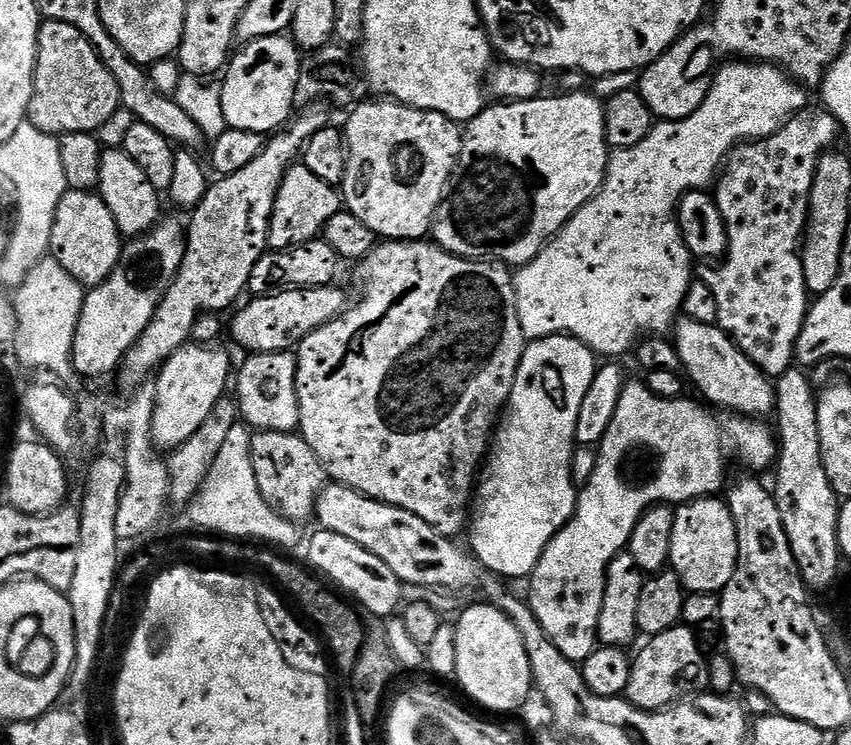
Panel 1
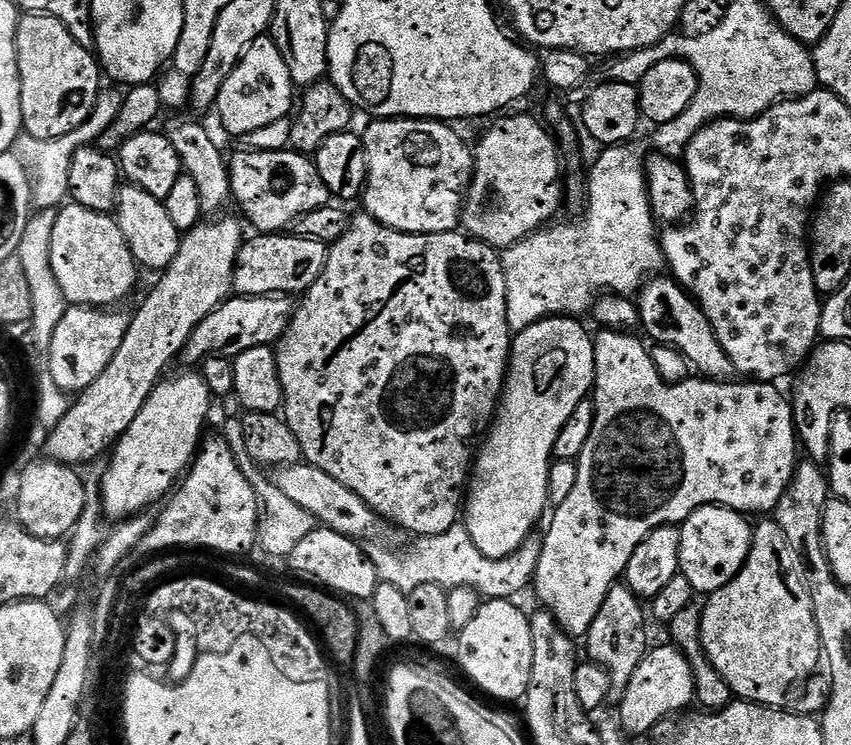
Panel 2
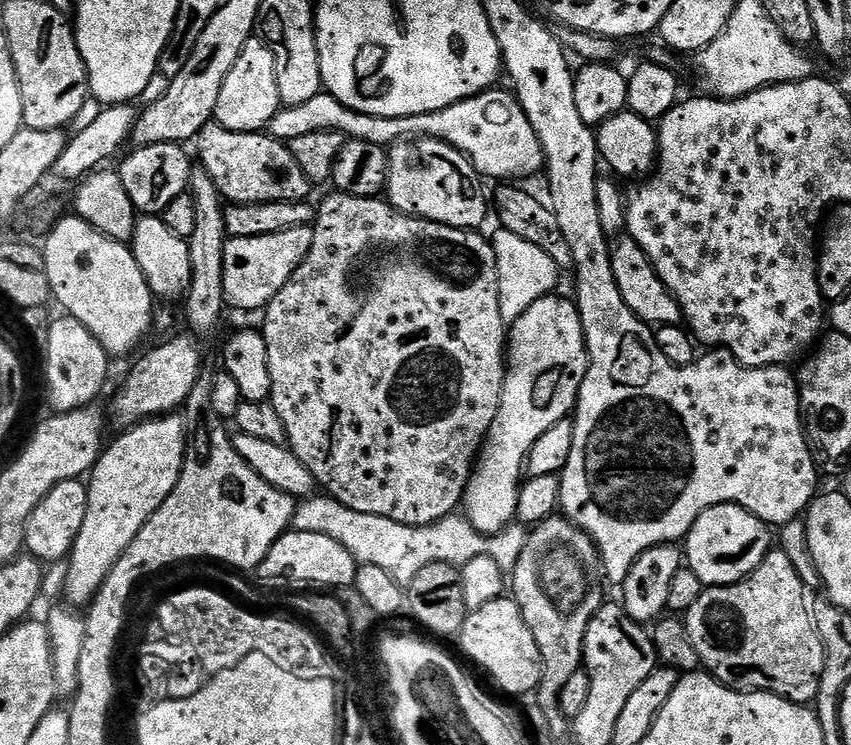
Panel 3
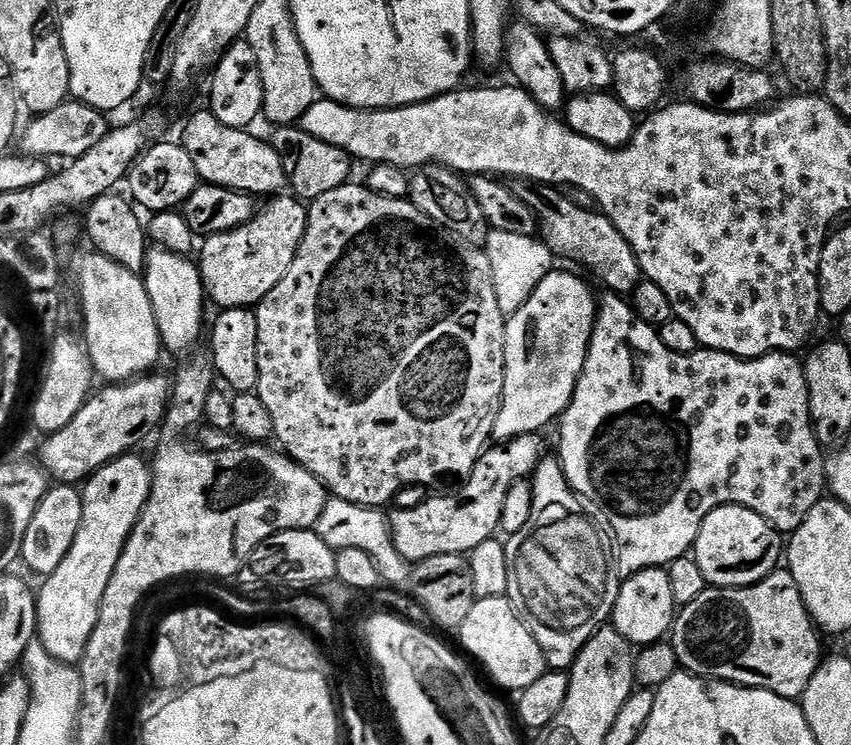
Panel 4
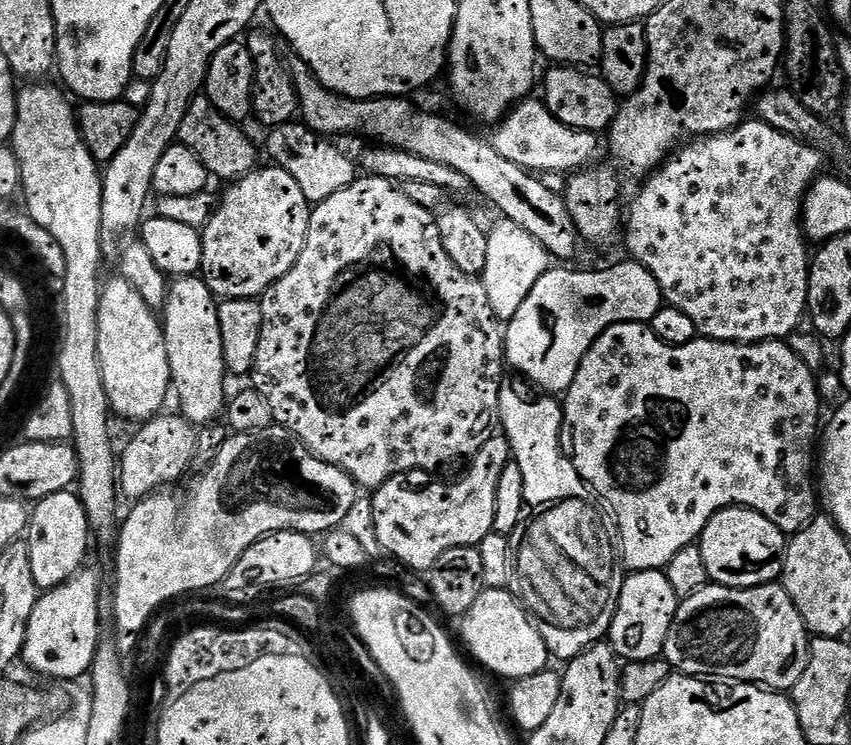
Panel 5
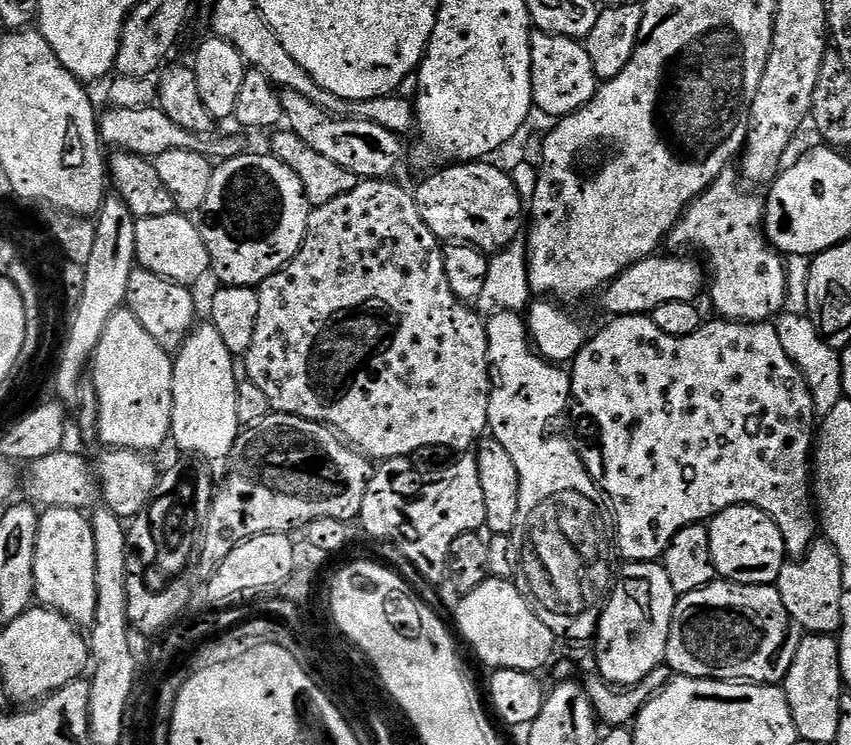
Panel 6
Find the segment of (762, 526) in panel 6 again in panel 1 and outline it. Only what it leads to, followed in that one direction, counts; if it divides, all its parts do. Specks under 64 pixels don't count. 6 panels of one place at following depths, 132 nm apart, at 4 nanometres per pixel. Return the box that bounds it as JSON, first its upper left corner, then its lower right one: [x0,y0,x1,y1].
[670,498,738,593]

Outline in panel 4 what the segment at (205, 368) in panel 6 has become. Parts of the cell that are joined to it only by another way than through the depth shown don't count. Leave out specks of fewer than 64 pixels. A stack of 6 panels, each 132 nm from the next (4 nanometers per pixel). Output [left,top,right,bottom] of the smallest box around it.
[142,247,206,353]

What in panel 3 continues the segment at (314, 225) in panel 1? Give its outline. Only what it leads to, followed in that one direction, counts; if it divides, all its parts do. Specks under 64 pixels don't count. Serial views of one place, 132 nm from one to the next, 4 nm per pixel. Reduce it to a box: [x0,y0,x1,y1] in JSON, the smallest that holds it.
[194,122,313,204]

